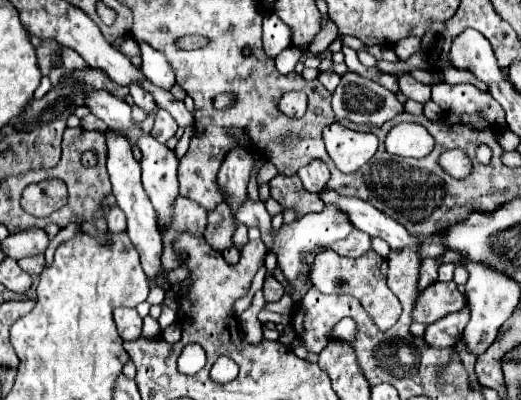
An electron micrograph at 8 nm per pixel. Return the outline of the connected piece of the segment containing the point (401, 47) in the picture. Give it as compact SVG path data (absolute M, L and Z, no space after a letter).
M406 38L406 40L394 44L394 52L396 52L398 60L408 60L418 50L420 50L420 38Z

